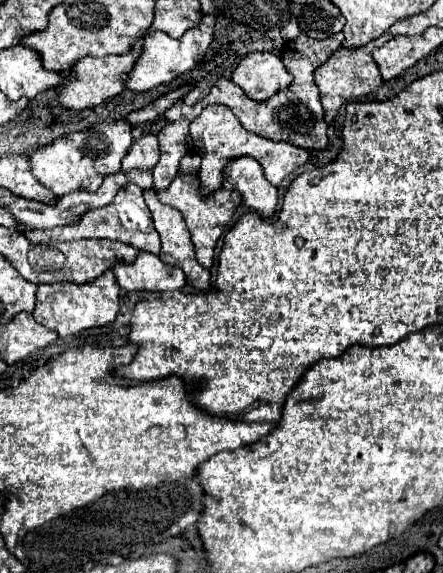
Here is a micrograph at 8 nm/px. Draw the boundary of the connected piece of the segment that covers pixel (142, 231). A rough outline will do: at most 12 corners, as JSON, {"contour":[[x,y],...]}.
{"contour":[[126,184],[106,220],[30,230],[34,244],[78,238],[120,240],[152,254],[160,238],[142,188]]}

